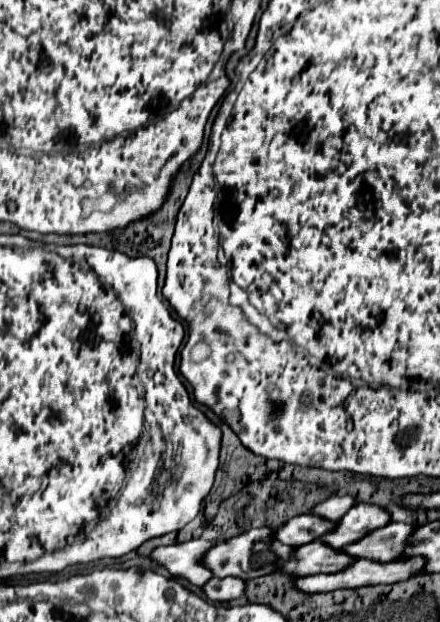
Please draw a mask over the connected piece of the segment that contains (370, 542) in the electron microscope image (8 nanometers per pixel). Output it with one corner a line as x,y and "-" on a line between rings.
388,523
376,531
370,531
368,535
364,535
364,539
350,543
348,547
340,547
340,551
354,559
372,559
378,563
396,561
414,529
416,525

